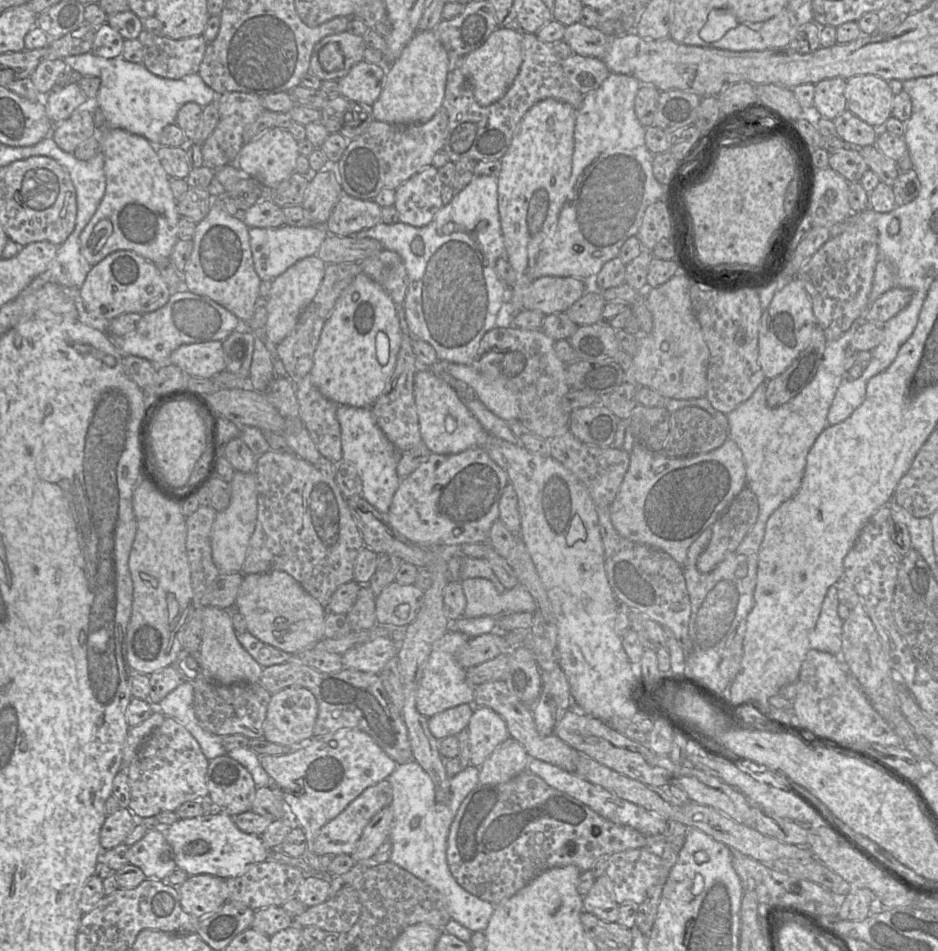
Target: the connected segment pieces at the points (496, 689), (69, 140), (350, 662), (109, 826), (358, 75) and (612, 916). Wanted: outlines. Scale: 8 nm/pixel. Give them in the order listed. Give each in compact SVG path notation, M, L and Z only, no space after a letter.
M491 681L475 686L473 703L476 707L488 707L500 715L507 725L510 738L515 739L524 747L530 759L538 759L568 772L575 772L578 756L581 753L563 742L554 733L541 736L536 730L531 708L523 703L504 681Z
M87 98L68 119L55 124L48 137L52 137L61 150L73 153L83 141L96 136L97 125L93 114L96 109L95 98Z
M378 637L342 654L344 669L379 673L386 663L396 658L398 647L389 637Z
M128 807L107 816L100 830L102 849L109 850L123 843L135 826L135 816Z
M362 60L337 80L340 95L354 102L372 105L382 91L386 72L385 65Z
M605 874L598 877L588 893L583 896L583 911L605 922L616 922L619 908L612 882Z

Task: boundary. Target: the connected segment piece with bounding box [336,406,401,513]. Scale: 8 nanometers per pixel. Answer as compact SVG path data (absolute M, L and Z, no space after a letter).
M337 406L337 419L341 429L342 462L355 466L362 480L362 497L374 508L382 513L388 513L394 494L399 487L401 479L397 475L397 464L401 454L395 446L386 438L381 429L377 426L372 408L354 408L350 406Z

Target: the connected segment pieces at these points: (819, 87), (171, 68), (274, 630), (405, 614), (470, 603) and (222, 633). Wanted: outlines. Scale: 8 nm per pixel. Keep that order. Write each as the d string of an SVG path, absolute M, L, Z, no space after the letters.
M836 77L815 84L813 106L826 119L834 119L846 111L844 90L847 79Z
M202 34L183 39L156 37L142 63L156 76L180 79L198 73L207 45Z
M281 570L244 575L235 599L238 612L244 617L247 631L260 641L290 654L298 654L324 637L327 610L291 575Z
M394 581L375 599L377 625L405 628L417 617L424 591Z
M469 578L462 581L466 598L463 617L476 618L504 614L530 612L536 609L531 594L521 585L499 593L495 585L485 578Z
M202 608L202 639L199 647L203 677L221 685L258 683L264 667L241 646L231 616L222 608Z

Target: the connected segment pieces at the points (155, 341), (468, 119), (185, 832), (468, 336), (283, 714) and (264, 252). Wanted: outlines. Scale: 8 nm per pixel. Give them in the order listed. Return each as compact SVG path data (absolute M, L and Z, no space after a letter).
M183 285L181 289L172 289L163 307L143 314L134 331L110 338L122 355L141 357L160 366L169 364L171 353L181 345L223 341L239 328L240 320L234 314L206 296L189 292Z
M522 33L523 62L519 73L506 94L495 103L481 106L476 101L473 89L461 70L463 57L450 59L442 108L448 114L448 125L443 150L450 162L462 159L474 161L495 161L508 151L514 134L525 113L538 101L554 98L564 101L578 110L583 103L584 94L580 93L567 80L562 59L552 46L540 41L535 33Z
M220 811L179 819L162 830L166 841L173 850L177 867L188 873L189 876L198 874L210 874L224 879L242 875L251 865L268 859L271 850L267 849L260 836L242 832L235 825L233 818Z
M474 176L470 183L461 191L457 192L448 204L442 206L436 212L431 222L423 227L414 227L400 221L394 224L380 222L374 227L361 230L352 236L356 238L376 239L382 243L384 249L394 251L401 256L407 272L407 291L403 306L410 338L420 339L430 344L436 352L438 361L447 361L457 364L472 364L477 355L481 339L488 331L495 327L495 321L499 310L501 310L501 308L507 309L507 287L500 280L495 270L497 260L502 256L506 256L506 248L503 240L498 209L498 176Z
M290 686L272 694L264 721L263 738L267 741L292 746L307 743L313 737L313 729L318 715L315 696L306 688Z
M282 225L277 228L249 228L248 231L254 269L261 281L272 281L299 260L317 255L322 242L329 235L325 226Z

